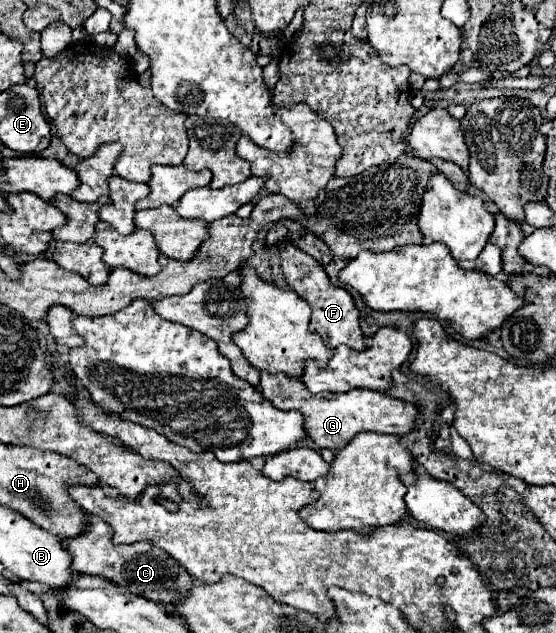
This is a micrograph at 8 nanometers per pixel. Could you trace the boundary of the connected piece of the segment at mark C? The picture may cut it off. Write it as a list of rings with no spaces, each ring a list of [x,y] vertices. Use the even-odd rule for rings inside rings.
[[[88,516],[88,532],[82,536],[64,540],[66,548],[72,552],[72,570],[76,574],[90,574],[90,576],[102,576],[118,586],[130,588],[132,594],[142,596],[152,602],[172,604],[180,592],[188,592],[192,584],[198,584],[172,556],[168,556],[162,548],[156,548],[152,542],[136,542],[130,546],[116,546],[112,544],[112,528],[100,520],[98,516]]]

